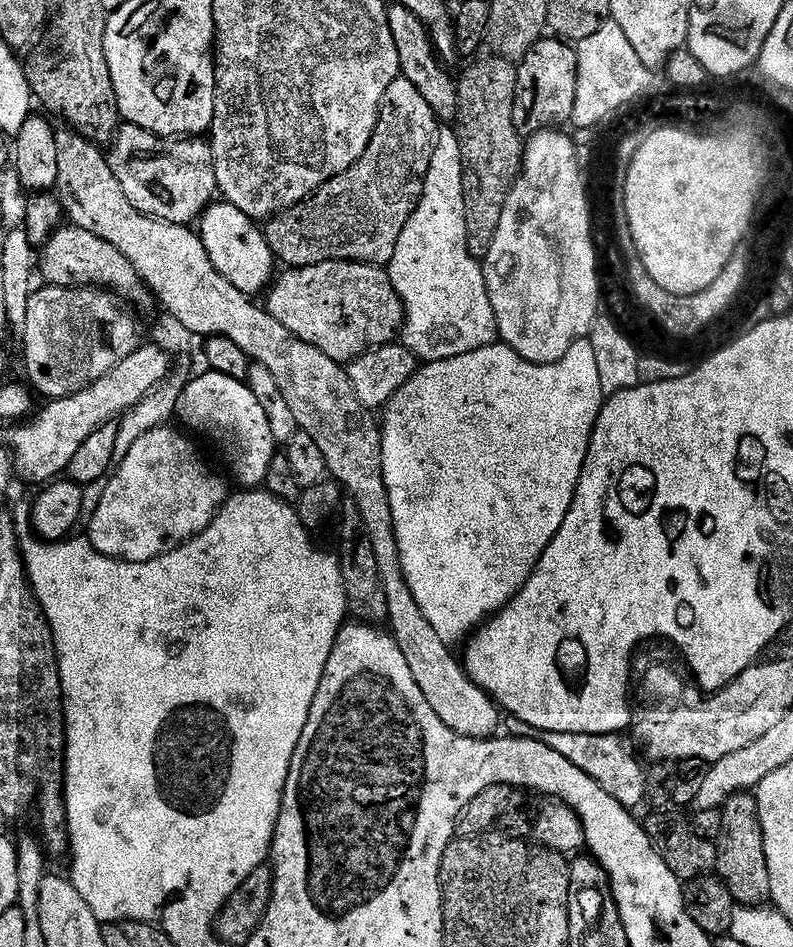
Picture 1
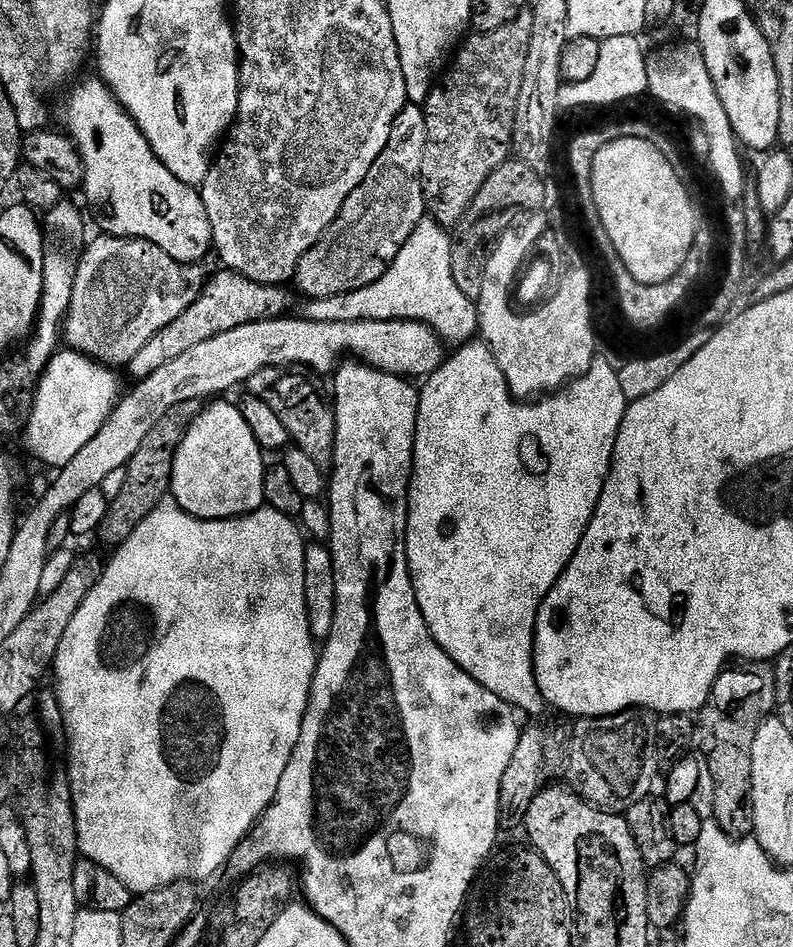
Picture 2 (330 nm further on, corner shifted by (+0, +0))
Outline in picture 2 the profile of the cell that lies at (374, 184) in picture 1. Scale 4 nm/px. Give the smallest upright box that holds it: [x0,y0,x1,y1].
[294,106,426,301]

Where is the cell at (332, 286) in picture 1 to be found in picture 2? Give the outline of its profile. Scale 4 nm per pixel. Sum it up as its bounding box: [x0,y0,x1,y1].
[126,270,288,382]

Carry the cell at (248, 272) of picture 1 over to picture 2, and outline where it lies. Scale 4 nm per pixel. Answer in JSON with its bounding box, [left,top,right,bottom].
[63,80,213,264]

